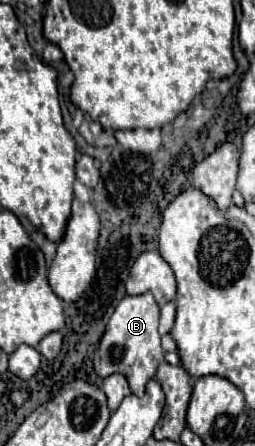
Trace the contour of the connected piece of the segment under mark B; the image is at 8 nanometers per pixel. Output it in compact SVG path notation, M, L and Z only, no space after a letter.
M151 292L139 296L125 296L115 308L111 320L107 322L105 334L97 348L97 362L93 360L93 364L97 366L97 374L105 378L111 372L121 372L127 378L131 392L135 396L141 396L147 380L155 376L155 370L163 360L157 324L159 324L159 306Z

